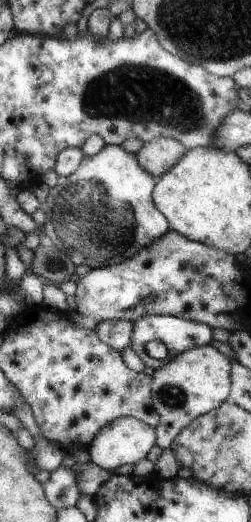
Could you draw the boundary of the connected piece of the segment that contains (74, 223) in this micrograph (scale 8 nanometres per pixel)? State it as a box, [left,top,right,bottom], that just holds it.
[45,145,168,270]

